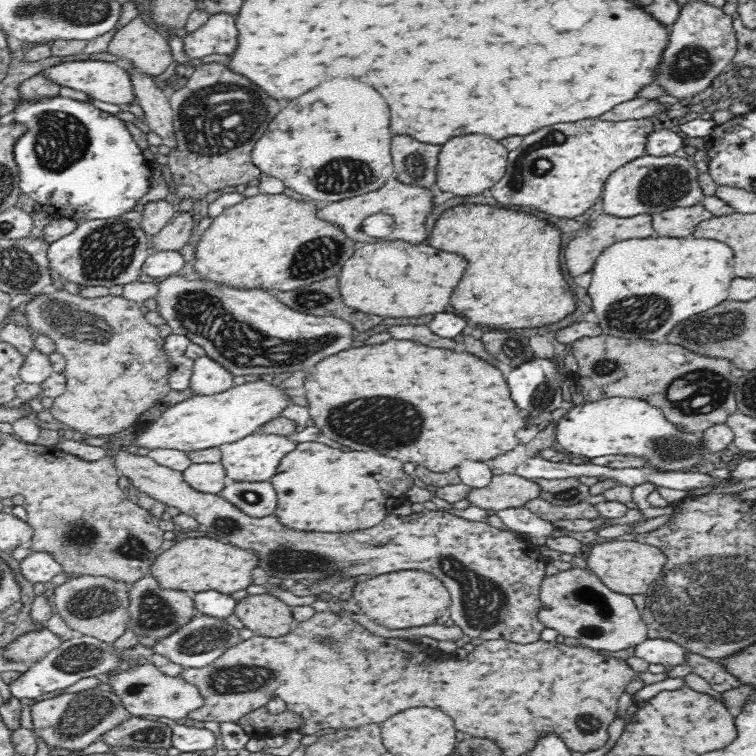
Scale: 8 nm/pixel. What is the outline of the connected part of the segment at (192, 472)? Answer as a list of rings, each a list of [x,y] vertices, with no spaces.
[[[221,463],[194,464],[183,472],[184,480],[196,490],[205,493],[221,494],[227,474]]]

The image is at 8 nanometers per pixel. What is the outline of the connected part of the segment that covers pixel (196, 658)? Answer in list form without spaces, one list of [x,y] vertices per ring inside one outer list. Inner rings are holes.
[[[199,614],[192,618],[192,622],[178,628],[170,636],[160,638],[159,643],[155,646],[155,652],[168,657],[179,665],[195,669],[202,668],[212,664],[224,654],[226,649],[238,644],[241,641],[239,632],[240,630],[232,625],[224,623],[224,618],[212,618],[205,614]]]

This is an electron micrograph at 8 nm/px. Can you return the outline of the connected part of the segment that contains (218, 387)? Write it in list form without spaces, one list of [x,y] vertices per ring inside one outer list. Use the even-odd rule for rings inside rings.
[[[202,356],[192,362],[188,389],[193,396],[213,396],[231,390],[234,377],[217,362],[207,356]]]

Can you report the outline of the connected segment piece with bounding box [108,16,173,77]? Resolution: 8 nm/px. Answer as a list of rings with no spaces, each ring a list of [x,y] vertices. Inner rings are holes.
[[[138,16],[120,28],[110,42],[110,54],[127,58],[136,68],[152,77],[164,74],[173,62],[171,46]]]

